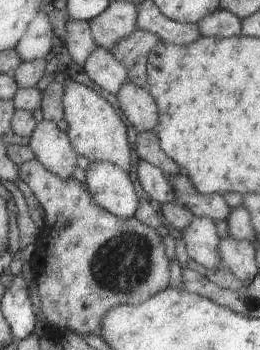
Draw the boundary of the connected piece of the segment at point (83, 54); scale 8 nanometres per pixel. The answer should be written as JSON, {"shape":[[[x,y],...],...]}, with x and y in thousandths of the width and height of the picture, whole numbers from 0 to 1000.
{"shape":[[[258,54],[250,123],[273,166],[315,186],[373,137],[346,63]]]}

